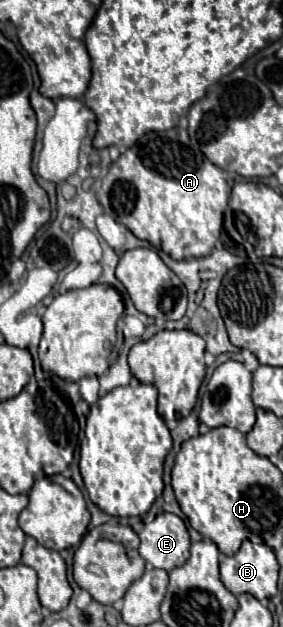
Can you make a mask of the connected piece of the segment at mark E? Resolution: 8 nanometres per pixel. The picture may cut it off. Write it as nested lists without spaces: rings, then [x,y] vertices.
[[[161,513],[141,531],[139,555],[147,565],[171,571],[189,559],[189,531],[181,517]]]

